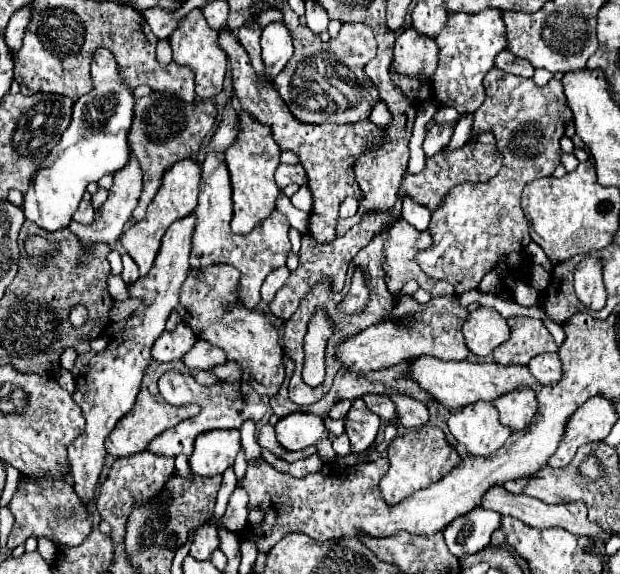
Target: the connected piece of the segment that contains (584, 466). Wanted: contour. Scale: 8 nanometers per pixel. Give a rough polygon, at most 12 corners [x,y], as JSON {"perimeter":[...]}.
{"perimeter":[[594,455],[578,465],[582,477],[602,477],[602,467]]}

